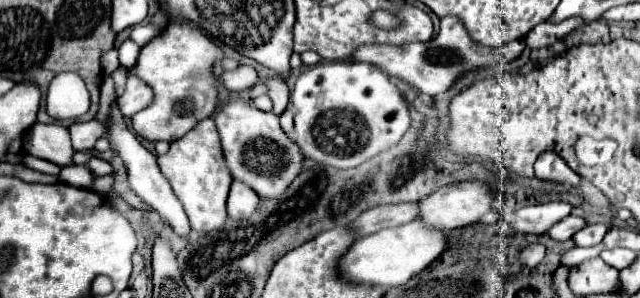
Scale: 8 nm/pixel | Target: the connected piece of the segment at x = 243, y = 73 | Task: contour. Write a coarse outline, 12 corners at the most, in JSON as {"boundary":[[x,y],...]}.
{"boundary":[[253,67],[225,71],[221,83],[229,91],[247,91],[259,79]]}

